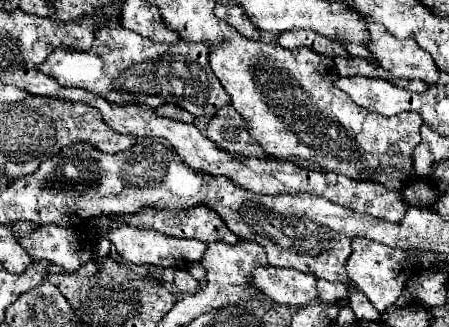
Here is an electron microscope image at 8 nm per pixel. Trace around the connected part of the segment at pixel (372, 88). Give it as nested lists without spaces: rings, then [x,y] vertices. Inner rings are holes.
[[[339,76],[335,80],[335,86],[347,92],[351,100],[355,100],[359,106],[383,116],[397,114],[397,94],[411,94],[403,88],[393,86],[389,80],[365,78],[365,76],[349,76],[349,78]]]

